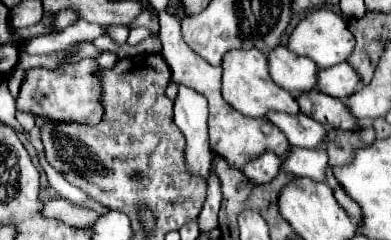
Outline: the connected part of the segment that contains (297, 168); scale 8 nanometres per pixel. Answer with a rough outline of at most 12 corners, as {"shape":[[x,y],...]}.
{"shape":[[290,146],[282,172],[324,182],[326,150]]}

